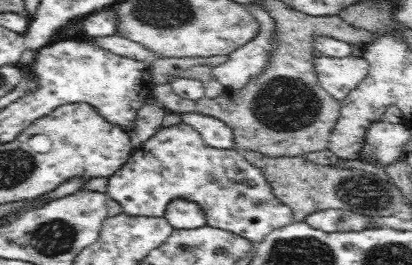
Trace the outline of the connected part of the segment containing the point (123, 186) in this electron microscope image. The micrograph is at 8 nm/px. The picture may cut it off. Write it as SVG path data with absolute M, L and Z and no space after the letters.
M180 122L176 124L176 126L170 126L170 128L160 127L158 134L152 135L142 145L137 146L137 150L134 150L134 154L130 154L128 162L126 162L120 170L117 170L110 176L108 182L106 196L110 197L110 200L118 202L120 208L122 208L122 212L130 214L132 217L161 217L165 213L167 206L170 205L170 202L173 202L176 198L183 198L183 200L194 201L195 204L198 204L199 208L202 208L203 216L206 216L206 224L208 226L212 226L216 229L229 230L229 232L234 233L236 236L242 237L247 241L252 241L255 244L262 242L273 230L288 226L295 221L292 208L288 207L288 205L284 204L282 200L274 195L272 185L270 185L270 182L266 179L264 171L258 168L258 166L254 166L254 163L250 163L250 161L246 159L244 152L240 152L234 148L219 149L206 145L201 134L197 130L194 130L188 123Z

